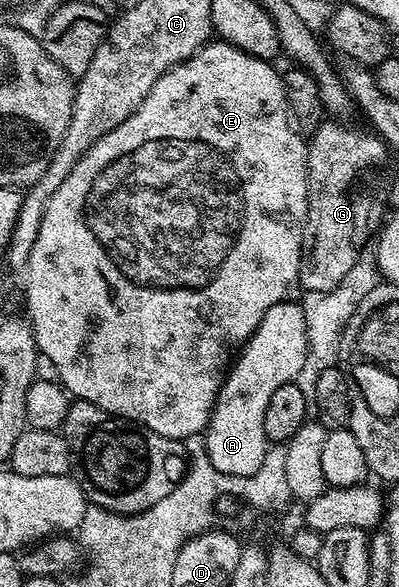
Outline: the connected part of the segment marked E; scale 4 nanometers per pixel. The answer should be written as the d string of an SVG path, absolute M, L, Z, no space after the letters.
M219 39L209 41L190 60L182 62L181 65L172 66L167 73L160 76L158 81L154 83L154 87L150 87L144 102L126 120L118 123L118 127L114 127L114 131L102 135L98 139L98 143L94 143L87 149L82 155L82 159L78 159L74 171L70 171L70 175L66 175L66 179L62 179L62 185L54 191L51 199L46 203L46 209L42 215L42 225L38 227L38 235L34 239L34 249L30 251L30 259L26 266L26 274L28 273L28 282L24 285L24 305L28 308L26 320L32 327L39 355L46 356L54 363L60 384L68 390L73 398L94 403L102 411L113 413L115 417L122 417L126 421L133 421L147 432L169 437L170 440L177 443L183 442L190 435L204 433L207 430L208 420L220 390L220 382L224 380L234 354L245 341L250 339L250 335L254 335L258 323L262 323L262 315L266 315L266 311L270 311L270 307L283 301L293 300L300 289L302 239L304 238L304 223L308 215L308 147L305 138L292 120L291 112L286 103L284 78L278 69L276 73L276 67L275 64L244 53L238 47L227 45L225 41Z

